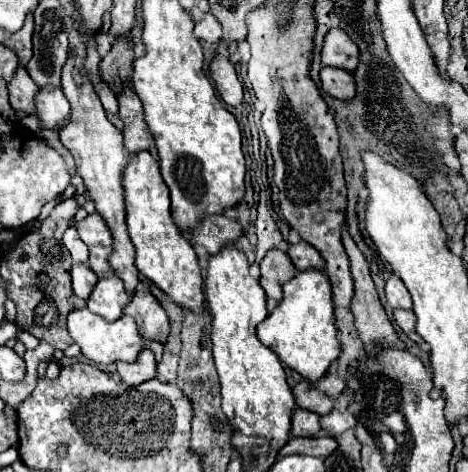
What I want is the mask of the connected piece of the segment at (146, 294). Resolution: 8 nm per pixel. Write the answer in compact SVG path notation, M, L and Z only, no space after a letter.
M134 291L130 303L124 307L126 315L132 315L140 327L140 333L150 341L164 343L170 331L168 315L150 291Z

